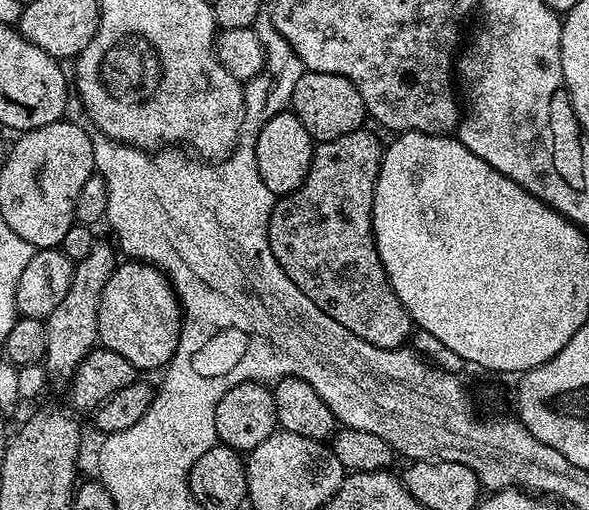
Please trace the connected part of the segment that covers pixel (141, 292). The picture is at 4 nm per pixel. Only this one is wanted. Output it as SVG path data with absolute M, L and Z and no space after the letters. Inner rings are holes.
M143 260L116 265L109 284L105 284L105 292L101 292L99 305L99 342L106 349L125 356L136 371L158 371L175 355L182 327L183 307L171 281L158 266Z

